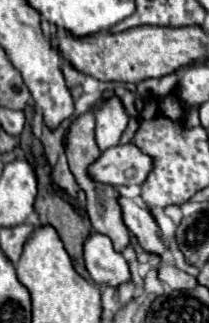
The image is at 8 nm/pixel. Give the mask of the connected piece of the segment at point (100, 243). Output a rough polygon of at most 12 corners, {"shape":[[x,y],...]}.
{"shape":[[90,231],[84,241],[86,271],[98,285],[130,279],[126,259],[110,239]]}

